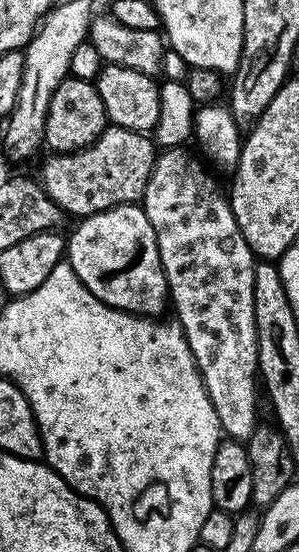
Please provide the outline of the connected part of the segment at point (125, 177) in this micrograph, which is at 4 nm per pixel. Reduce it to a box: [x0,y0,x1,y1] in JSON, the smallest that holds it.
[40,125,156,217]

